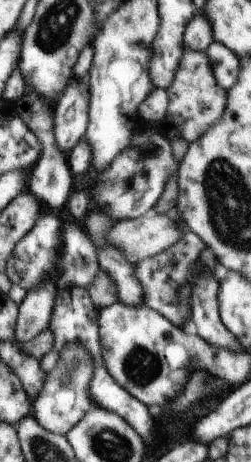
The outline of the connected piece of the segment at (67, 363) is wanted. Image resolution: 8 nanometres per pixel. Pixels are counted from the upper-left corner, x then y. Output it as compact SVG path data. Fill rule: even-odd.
M66 343L59 352L56 366L47 373L42 391L32 402L33 417L46 430L65 435L85 418L85 414L94 406L90 394L90 383L93 382L95 364L90 351L80 343Z

